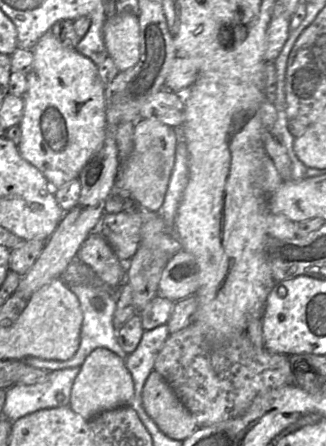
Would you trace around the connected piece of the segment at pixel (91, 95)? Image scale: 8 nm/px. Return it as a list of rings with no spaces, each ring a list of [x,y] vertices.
[[[51,31],[46,32],[37,41],[32,50],[34,54],[33,68],[27,74],[27,90],[24,95],[24,113],[22,120],[19,123],[22,129],[22,134],[18,147],[21,156],[39,169],[53,188],[59,188],[64,183],[79,177],[79,174],[85,164],[101,148],[104,142],[106,133],[106,85],[99,76],[98,66],[90,58],[78,52],[75,48],[61,44]]]

